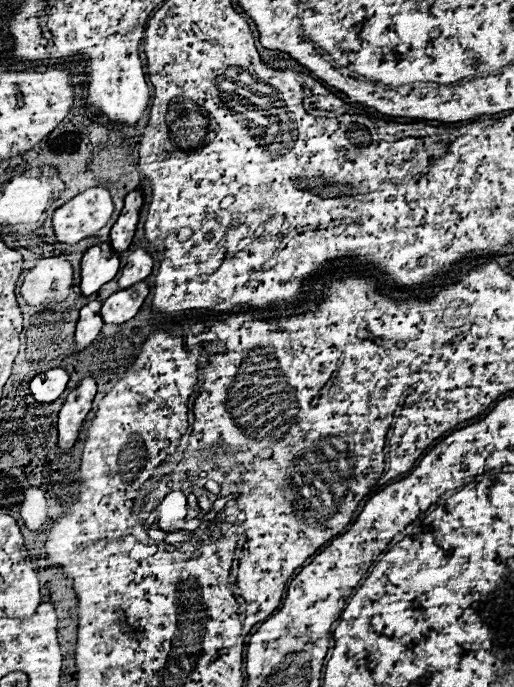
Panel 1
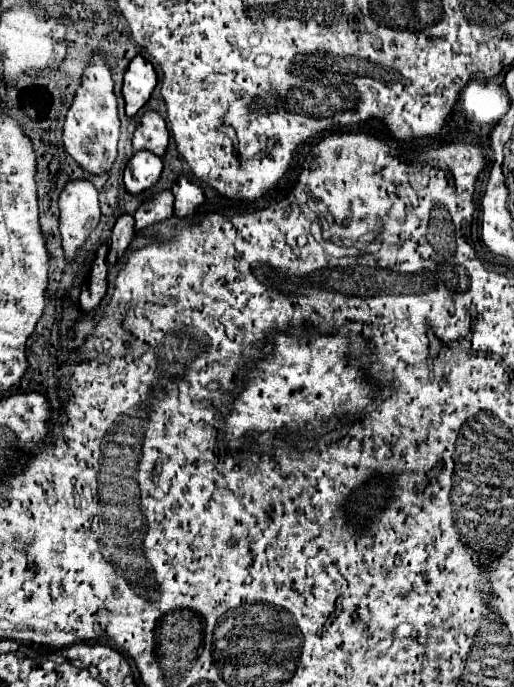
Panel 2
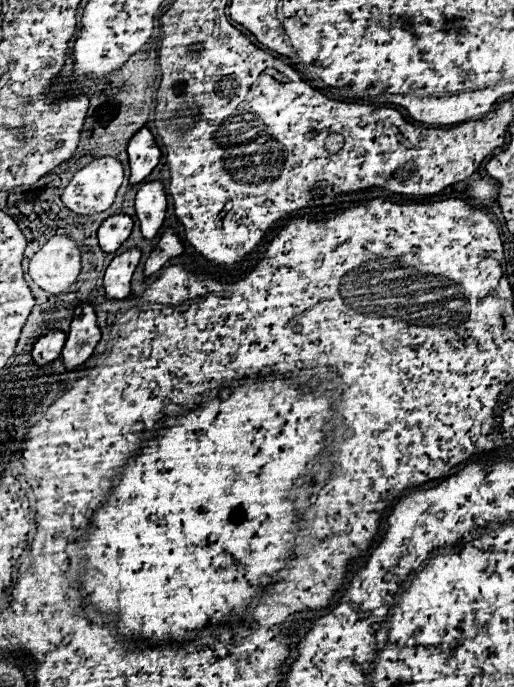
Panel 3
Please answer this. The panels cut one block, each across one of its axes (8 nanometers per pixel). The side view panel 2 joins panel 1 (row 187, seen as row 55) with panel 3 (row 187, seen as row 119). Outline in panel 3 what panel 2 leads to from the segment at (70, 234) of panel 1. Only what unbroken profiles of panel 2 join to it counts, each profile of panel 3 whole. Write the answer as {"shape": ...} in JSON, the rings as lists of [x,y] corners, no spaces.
{"shape":[[[104,156],[84,166],[62,192],[62,202],[80,216],[94,216],[112,206],[124,168],[116,158]]]}

